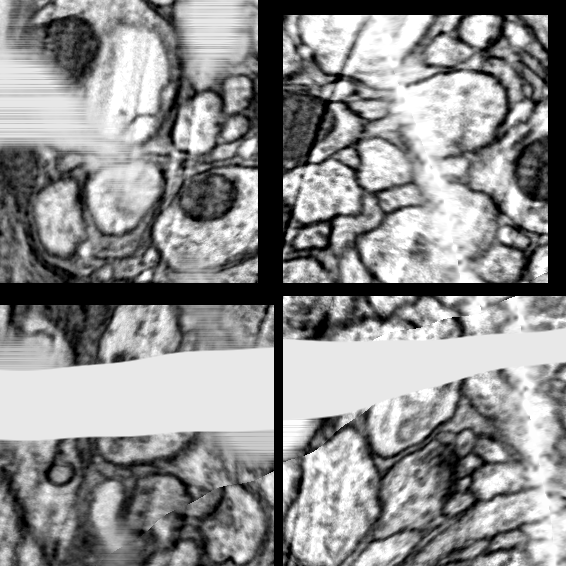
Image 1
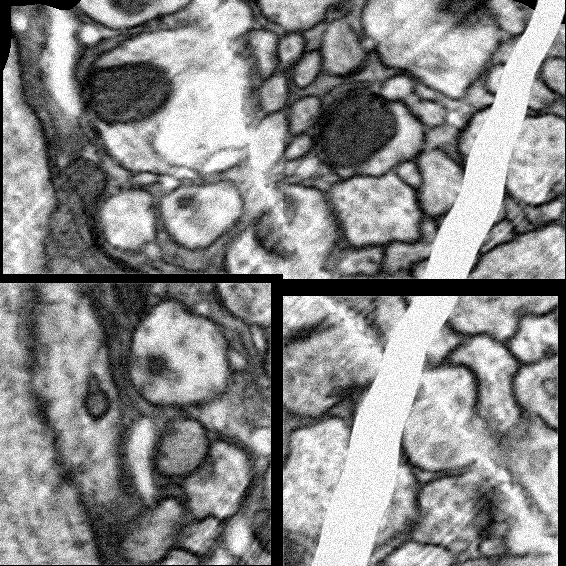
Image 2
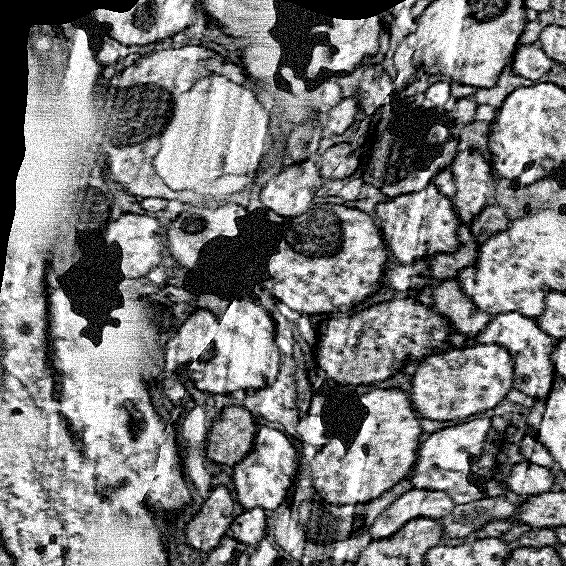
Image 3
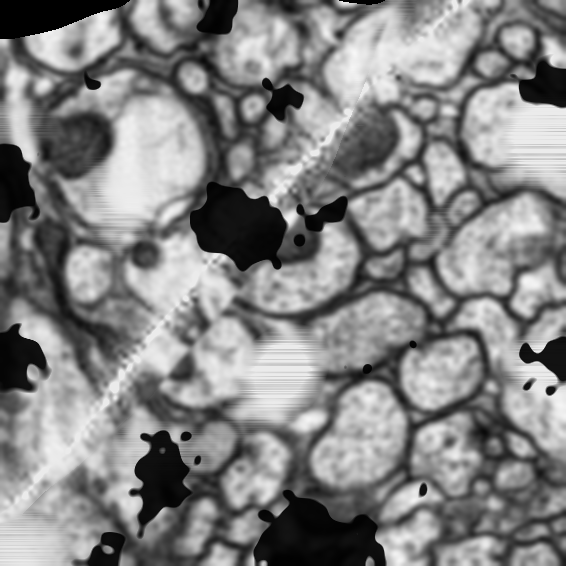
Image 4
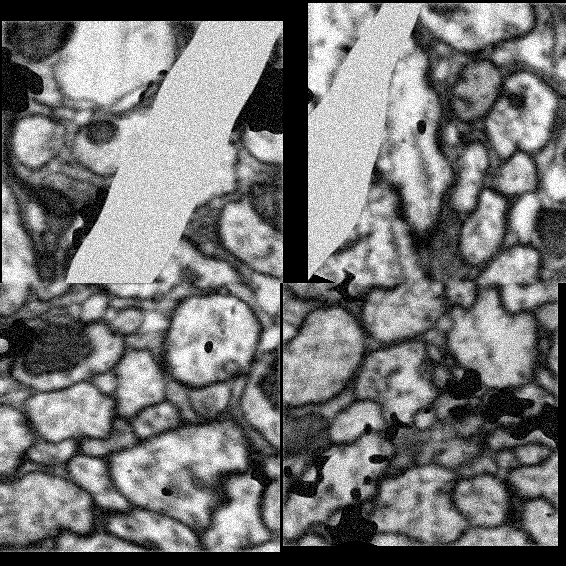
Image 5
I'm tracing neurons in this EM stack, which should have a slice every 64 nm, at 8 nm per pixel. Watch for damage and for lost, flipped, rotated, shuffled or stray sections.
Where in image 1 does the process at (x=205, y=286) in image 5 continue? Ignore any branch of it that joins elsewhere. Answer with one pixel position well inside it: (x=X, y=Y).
(x=444, y=53)

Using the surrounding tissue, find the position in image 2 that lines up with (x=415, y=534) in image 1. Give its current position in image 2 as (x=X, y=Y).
(x=452, y=554)

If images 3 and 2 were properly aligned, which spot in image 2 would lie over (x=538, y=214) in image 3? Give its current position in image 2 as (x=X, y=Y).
(x=546, y=229)

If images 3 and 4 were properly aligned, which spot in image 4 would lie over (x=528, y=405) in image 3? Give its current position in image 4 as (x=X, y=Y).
(x=502, y=394)

